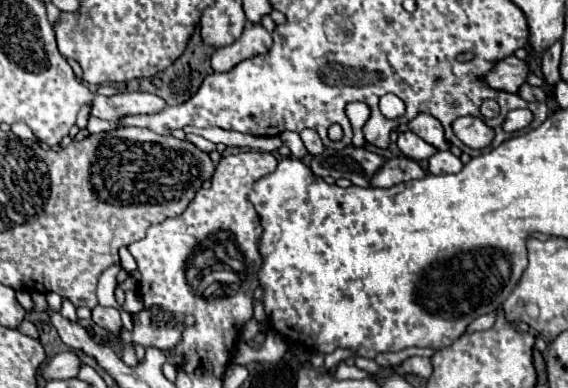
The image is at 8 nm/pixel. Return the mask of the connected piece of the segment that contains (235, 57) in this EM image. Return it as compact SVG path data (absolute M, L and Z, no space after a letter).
M246 23L244 33L230 45L216 49L210 57L210 65L214 71L230 71L244 59L254 55L262 55L272 47L272 35L260 23Z

